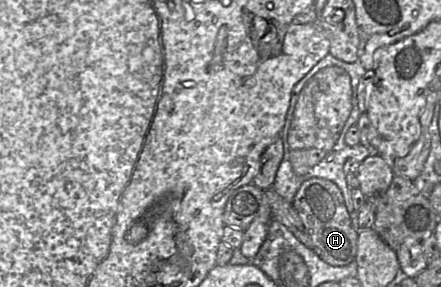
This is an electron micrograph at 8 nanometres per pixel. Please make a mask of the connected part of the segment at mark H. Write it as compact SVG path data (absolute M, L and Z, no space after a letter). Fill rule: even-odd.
M313 177L303 181L292 205L313 242L319 257L332 266L346 266L356 259L358 232L354 229L344 197L332 181Z

